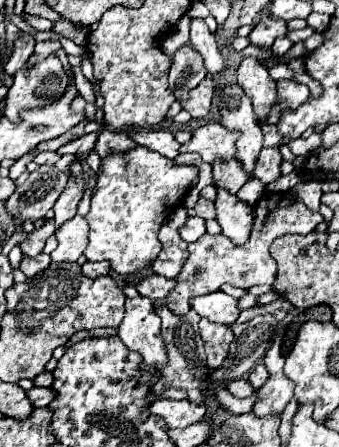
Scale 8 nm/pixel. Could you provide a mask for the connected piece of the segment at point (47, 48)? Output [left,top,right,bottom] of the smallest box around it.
[29,41,61,63]

